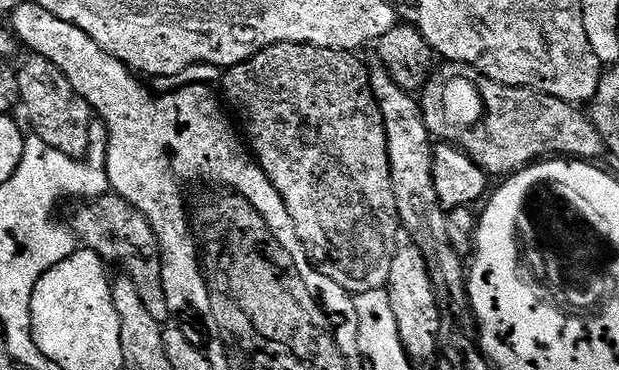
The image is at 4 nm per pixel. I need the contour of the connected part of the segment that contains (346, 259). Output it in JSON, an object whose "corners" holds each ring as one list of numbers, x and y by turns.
{"corners":[[276,43,257,55,252,55,247,61,228,68,224,72,225,95,223,94,224,102,228,104,231,111,233,106,232,114,234,116,237,114,241,118,240,130,243,132,244,142,257,166,271,181,271,185,275,185,279,197,283,197,283,205,287,205,287,213,291,213,295,233,299,233,317,270,328,279,334,279,343,290,354,297,359,293,382,290,388,284,391,277,391,257,395,257,399,230,395,189,391,181,391,165,387,153,387,133,383,129,381,110,369,84,370,68,364,67,357,58,356,54,347,51,332,51,310,43]]}

